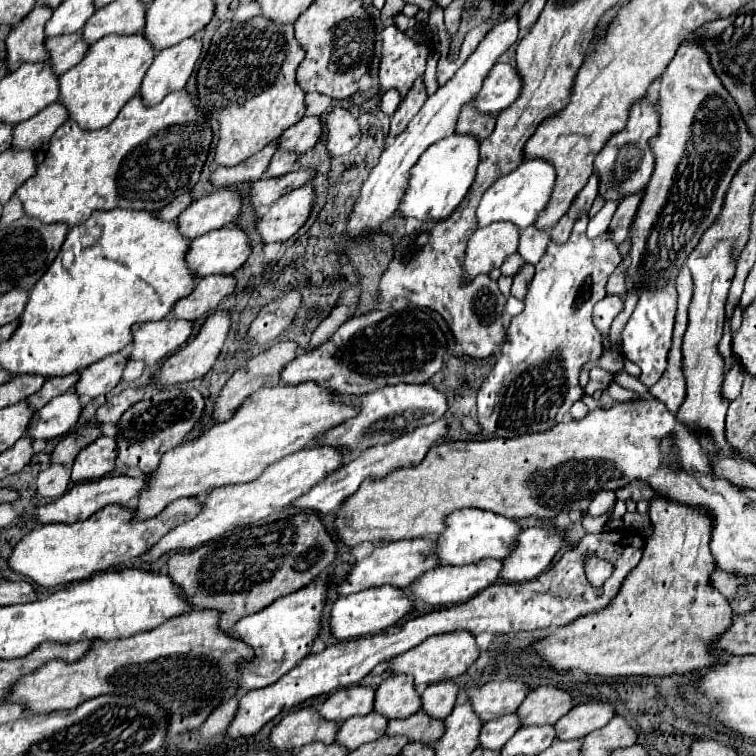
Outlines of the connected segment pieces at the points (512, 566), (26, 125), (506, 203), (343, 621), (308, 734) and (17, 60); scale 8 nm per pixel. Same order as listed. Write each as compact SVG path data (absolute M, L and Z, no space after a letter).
M524 529L512 551L502 559L500 579L508 583L522 583L538 577L552 563L558 553L562 541L558 537L550 537L546 529Z
M56 101L52 105L48 105L46 109L42 109L40 113L36 113L32 119L18 123L14 127L14 149L40 149L46 141L50 141L50 137L54 135L54 131L66 123L68 117L68 109Z
M540 159L524 161L516 171L500 177L492 187L486 189L476 211L478 227L486 227L494 221L510 221L520 229L534 225L534 217L538 217L538 213L546 207L552 187L554 187L554 167L548 161Z
M384 585L378 589L364 589L362 593L338 597L332 605L328 625L330 625L332 637L336 637L338 641L348 641L348 639L356 639L356 637L376 635L376 633L396 625L410 611L412 611L412 605L410 605L410 599L406 597L404 589Z
M304 707L288 713L272 729L270 741L278 751L298 749L312 741L324 741L326 745L330 745L336 741L338 729L340 729L340 723L320 717L320 713L314 711L312 707Z
M36 5L20 25L12 27L6 47L8 47L8 67L16 71L24 63L46 61L48 49L44 47L46 33L44 27L52 17L52 9L48 5Z

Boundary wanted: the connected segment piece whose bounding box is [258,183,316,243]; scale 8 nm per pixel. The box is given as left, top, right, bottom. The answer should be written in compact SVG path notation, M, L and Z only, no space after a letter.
M308 183L280 197L258 221L258 231L264 243L288 241L308 221L314 203L314 187Z

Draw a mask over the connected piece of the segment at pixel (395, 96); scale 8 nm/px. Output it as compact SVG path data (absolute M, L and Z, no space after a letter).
M392 89L392 91L386 91L384 97L382 97L382 111L384 111L386 115L392 115L392 113L396 111L400 99L402 99L400 93L396 93L394 89Z

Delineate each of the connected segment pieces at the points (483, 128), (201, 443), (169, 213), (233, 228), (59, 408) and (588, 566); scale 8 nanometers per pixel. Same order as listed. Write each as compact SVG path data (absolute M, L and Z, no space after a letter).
M464 105L458 121L456 121L456 133L460 135L472 135L478 141L484 141L492 131L494 131L494 117L492 115L482 115L474 109L474 105Z
M276 385L258 389L224 423L210 427L202 437L182 443L162 457L158 469L148 473L148 485L134 503L134 521L158 515L168 503L180 497L198 497L214 487L254 481L266 465L306 449L318 433L354 417L358 409L342 403L340 397L322 393L318 385Z
M186 191L182 195L178 195L170 205L166 205L164 209L160 209L160 217L162 219L178 219L180 213L194 201L194 195L192 191Z
M226 225L192 241L188 265L198 273L198 277L214 273L234 273L238 271L252 251L246 231L238 225Z
M66 391L54 397L46 407L36 411L34 421L28 425L28 435L34 439L56 439L78 423L82 413L82 403L76 391Z
M588 555L584 561L584 571L586 571L586 577L592 581L594 587L602 587L602 583L612 575L614 565L606 559L596 557L596 555Z

